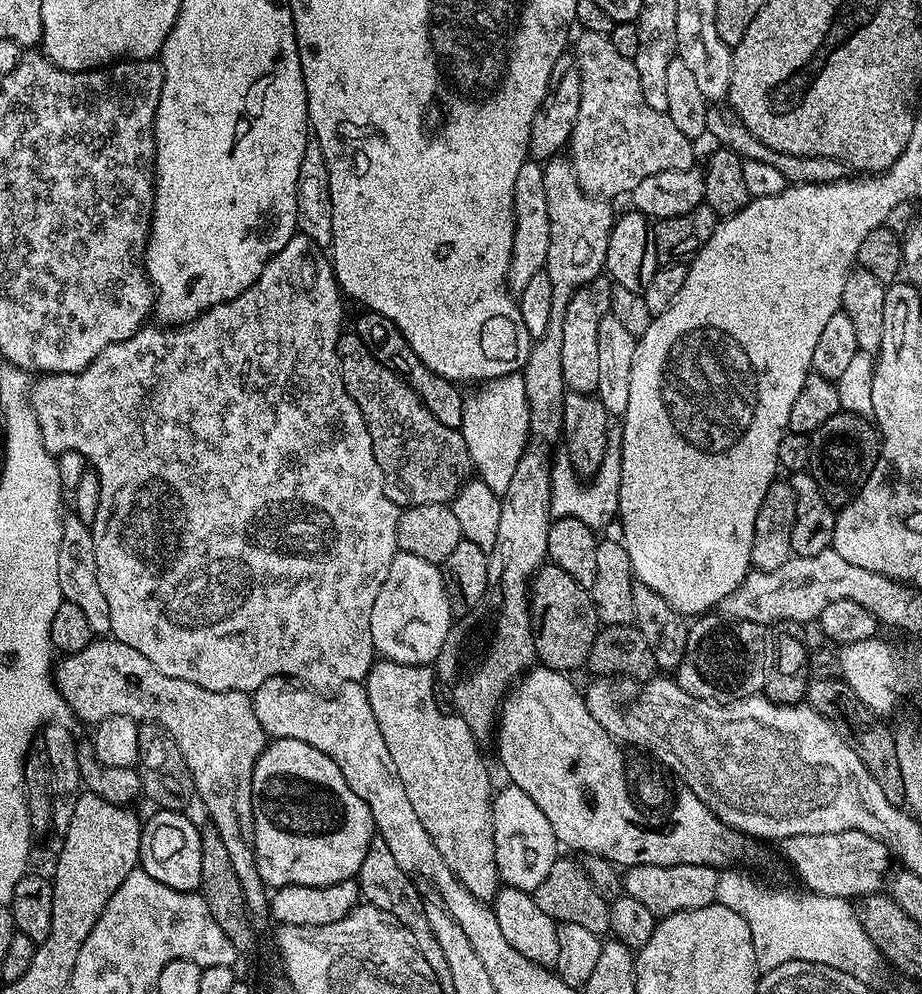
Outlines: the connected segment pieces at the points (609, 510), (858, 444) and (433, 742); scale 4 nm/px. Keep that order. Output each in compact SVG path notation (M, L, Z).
M609 427L608 449L602 458L602 466L596 475L582 483L567 459L557 459L552 465L552 515L578 518L593 530L600 530L603 524L617 519L620 510L620 479L622 478L622 458L620 457L620 428Z
M843 410L826 418L826 422L811 433L808 472L814 482L818 482L822 498L826 498L834 510L846 507L858 495L880 456L880 441L871 419Z
M380 658L373 663L368 672L366 687L370 698L370 710L374 710L378 730L382 730L386 750L390 750L390 759L394 761L394 770L398 770L398 778L402 786L406 786L406 798L410 798L414 814L418 814L422 826L426 826L426 834L430 834L434 846L438 846L442 862L450 866L458 882L462 882L462 886L466 886L466 890L470 890L474 898L485 902L495 900L496 893L502 887L502 881L494 850L494 787L492 788L492 780L488 777L488 768L484 765L484 756L480 753L481 745L475 734L455 711L444 712L439 698L436 697L438 681L431 667Z

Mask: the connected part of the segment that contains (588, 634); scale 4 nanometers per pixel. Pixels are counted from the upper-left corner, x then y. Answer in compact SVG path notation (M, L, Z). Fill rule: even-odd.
M545 562L532 577L530 611L537 661L543 667L565 674L575 673L575 668L583 669L598 631L591 591L574 582L574 578L570 578L570 574L557 564Z

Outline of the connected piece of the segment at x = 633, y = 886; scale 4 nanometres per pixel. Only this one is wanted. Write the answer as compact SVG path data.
M645 864L631 865L622 876L623 895L635 898L658 918L663 918L681 912L682 910L698 910L702 906L716 903L718 878L720 872L708 864L690 866L646 866Z

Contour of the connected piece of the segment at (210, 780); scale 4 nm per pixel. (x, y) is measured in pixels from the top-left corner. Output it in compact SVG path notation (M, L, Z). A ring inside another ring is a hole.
M96 638L86 646L86 650L78 650L72 656L61 655L54 664L54 679L65 705L69 709L72 707L73 714L90 726L97 726L112 716L129 716L134 721L156 724L163 728L176 743L178 750L182 750L182 758L186 758L186 766L190 766L190 778L196 787L195 795L198 800L200 796L204 803L204 808L208 811L207 819L218 830L230 862L234 865L234 874L242 885L250 922L253 928L263 930L270 924L270 889L262 882L262 874L258 874L258 862L254 854L252 775L270 738L264 733L262 722L258 722L258 714L254 714L251 695L246 692L206 690L202 686L194 686L194 682L170 678L170 674L162 674L162 670L158 670L158 666L154 666L150 658L138 654L134 646L126 646L126 642L115 638Z

